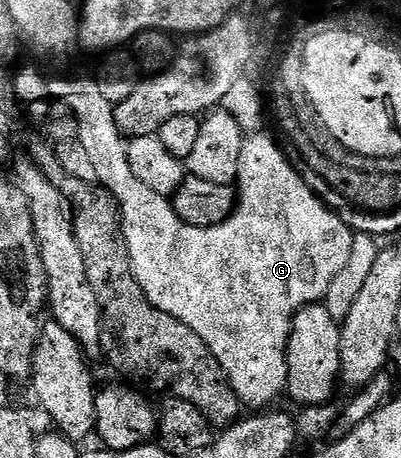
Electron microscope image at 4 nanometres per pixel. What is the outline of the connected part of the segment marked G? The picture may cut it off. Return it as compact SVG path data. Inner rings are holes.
M70 65L64 66L62 73L66 77L53 78L51 76L49 78L49 96L68 106L71 113L74 114L78 124L76 140L84 147L88 159L92 159L92 171L97 184L118 203L122 218L122 237L126 240L126 254L130 256L130 270L133 271L136 283L142 289L142 294L160 311L172 315L177 321L188 326L193 333L200 335L200 339L210 349L210 354L220 363L224 375L229 379L230 386L234 389L234 394L238 396L238 400L243 406L251 405L254 408L251 410L254 411L262 411L267 407L273 406L270 404L278 396L283 396L286 393L286 380L288 379L286 348L288 347L290 325L294 322L294 316L304 307L325 302L328 287L332 287L332 279L336 279L336 275L340 275L340 271L344 271L344 267L348 267L348 259L354 250L355 234L353 232L350 233L349 227L306 186L305 179L290 166L289 159L278 150L277 143L272 138L265 137L266 133L262 131L247 136L242 142L236 176L236 204L230 217L212 227L185 225L179 217L174 216L174 206L163 194L152 191L152 187L144 187L144 183L140 183L140 179L136 179L136 175L132 175L132 169L128 167L128 159L126 158L127 142L124 140L121 131L118 130L118 124L114 118L114 106L108 103L108 99L104 99L97 80L93 76L70 77L74 73L74 69Z

